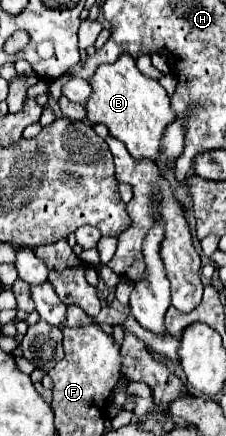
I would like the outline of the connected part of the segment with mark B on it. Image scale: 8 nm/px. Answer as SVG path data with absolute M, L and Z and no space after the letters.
M123 52L113 64L99 64L95 74L89 78L91 96L85 102L85 112L91 124L105 124L117 140L121 140L133 158L151 158L159 156L159 138L175 116L171 110L171 98L165 88L141 74L135 66L135 60Z

